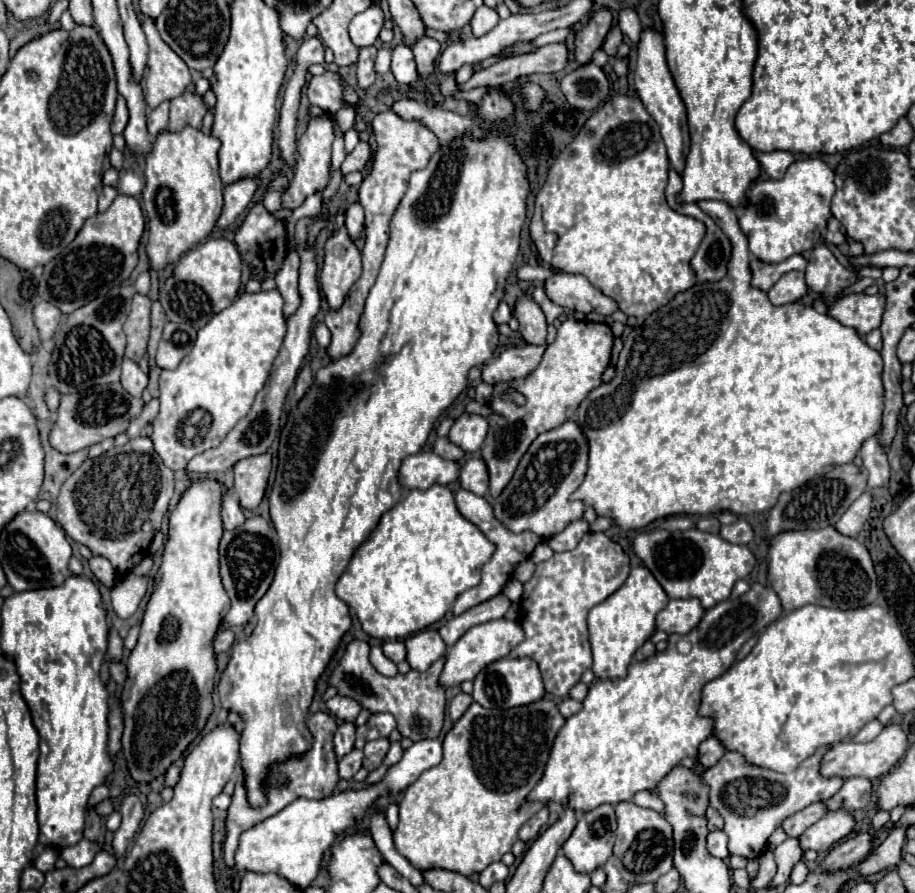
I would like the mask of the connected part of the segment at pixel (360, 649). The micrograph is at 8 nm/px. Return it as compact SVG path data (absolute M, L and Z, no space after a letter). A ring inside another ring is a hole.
M364 640L348 642L342 658L336 662L328 676L328 684L336 688L340 696L356 700L362 708L372 714L390 712L398 722L398 732L412 742L424 738L438 738L444 724L444 688L438 684L440 670L444 666L444 658L434 662L426 672L410 670L408 674L398 674L394 678L382 676L370 662L370 644Z

